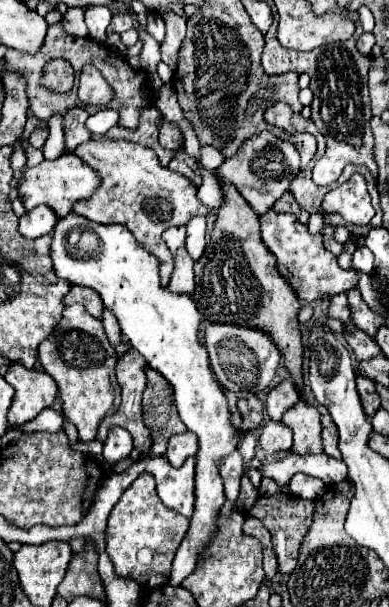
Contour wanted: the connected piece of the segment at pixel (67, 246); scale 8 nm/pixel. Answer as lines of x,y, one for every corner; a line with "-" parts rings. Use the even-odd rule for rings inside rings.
69,214
61,218
53,230
51,258
57,276
69,280
71,284
85,284
99,292
105,308
115,314
121,334
147,360
149,368
159,372
173,386
177,412
183,424
199,438
195,510
189,520
189,530
173,558
169,578
185,580
185,576
189,576
201,560
201,552
205,552
217,536
219,510
225,502
219,462
227,458
239,442
239,430
231,424
225,390
213,374
209,354
197,336
203,316
189,294
173,294
161,286
159,258
145,252
145,248
121,224
97,224
77,214

